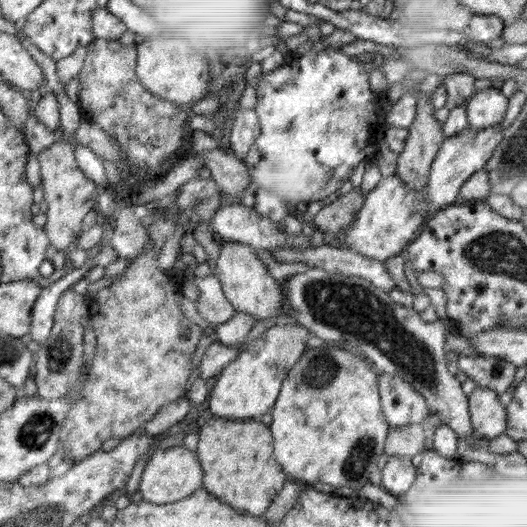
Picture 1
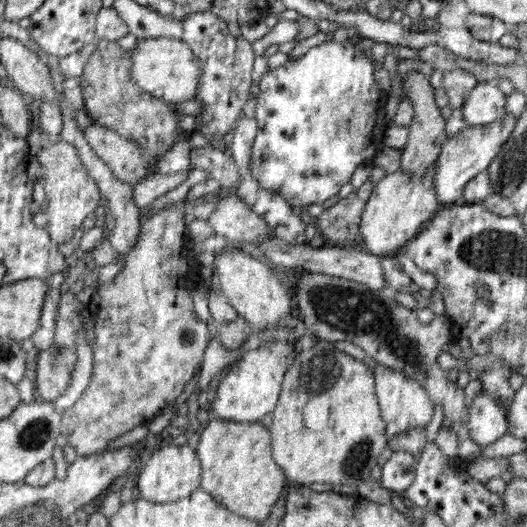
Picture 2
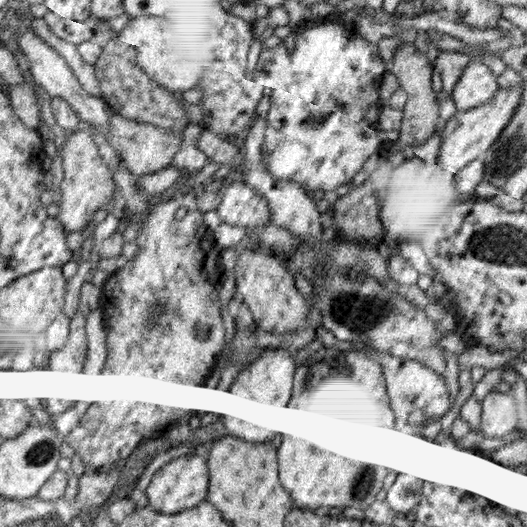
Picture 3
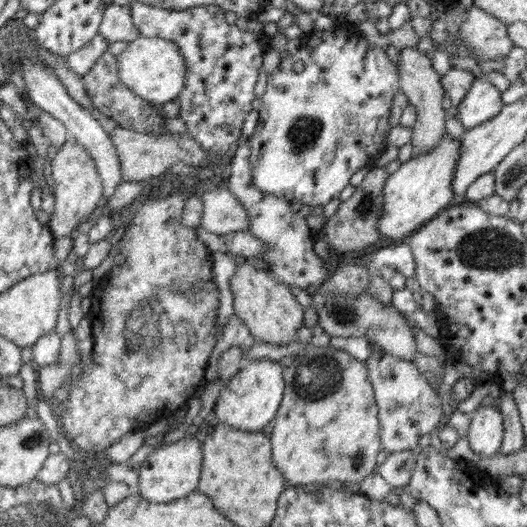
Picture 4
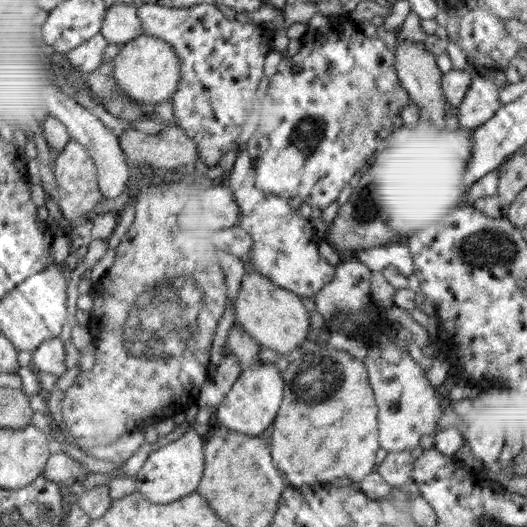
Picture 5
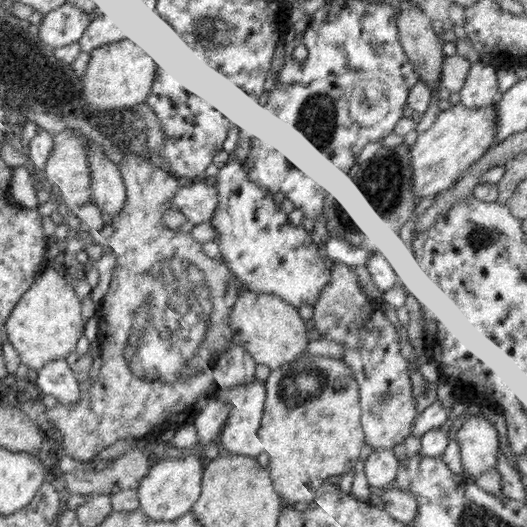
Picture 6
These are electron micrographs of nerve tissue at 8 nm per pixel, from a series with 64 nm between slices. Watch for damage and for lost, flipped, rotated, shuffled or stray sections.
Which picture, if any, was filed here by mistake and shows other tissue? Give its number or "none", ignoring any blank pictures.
none

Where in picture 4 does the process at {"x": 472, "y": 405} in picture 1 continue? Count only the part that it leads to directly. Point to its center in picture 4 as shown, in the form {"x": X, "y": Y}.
{"x": 485, "y": 431}

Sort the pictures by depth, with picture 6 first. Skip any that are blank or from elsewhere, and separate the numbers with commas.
6, 5, 4, 3, 2, 1

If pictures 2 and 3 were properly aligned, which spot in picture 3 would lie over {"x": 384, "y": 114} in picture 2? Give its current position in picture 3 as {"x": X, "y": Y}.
{"x": 377, "y": 98}

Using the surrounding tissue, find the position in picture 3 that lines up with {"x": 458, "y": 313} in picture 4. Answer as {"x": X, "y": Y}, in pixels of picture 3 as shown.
{"x": 470, "y": 305}

